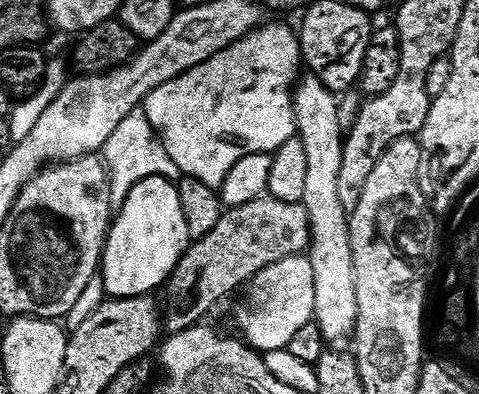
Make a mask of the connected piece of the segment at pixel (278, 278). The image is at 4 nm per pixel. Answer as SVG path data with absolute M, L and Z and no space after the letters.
M294 256L273 263L257 272L242 294L243 299L235 306L235 322L239 325L242 341L263 354L285 350L289 340L308 326L315 314L311 261L305 256Z

